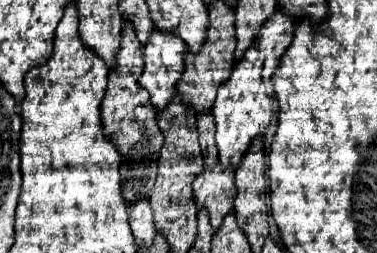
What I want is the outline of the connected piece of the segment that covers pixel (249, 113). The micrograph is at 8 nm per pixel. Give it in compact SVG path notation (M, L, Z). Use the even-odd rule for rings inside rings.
M253 45L247 49L245 57L235 63L231 77L217 91L217 99L213 105L213 117L217 123L217 149L219 163L223 169L237 169L243 155L249 151L249 145L255 137L263 137L273 115L273 101L267 95L267 87L261 79L263 61L259 57L259 49Z

